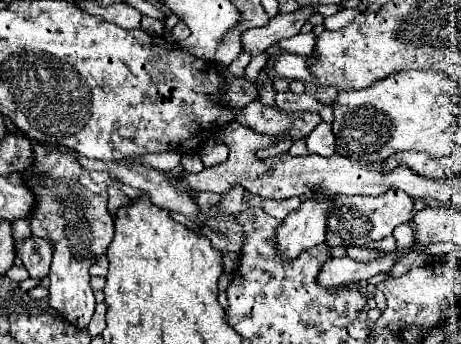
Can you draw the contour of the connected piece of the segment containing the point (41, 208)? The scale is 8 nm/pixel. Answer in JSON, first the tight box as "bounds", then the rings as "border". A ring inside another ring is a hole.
{"bounds":[24,143,114,327],"border":[[[34,143],[34,161],[24,171],[24,185],[36,193],[36,209],[32,209],[32,217],[28,217],[32,237],[44,237],[52,241],[52,267],[50,267],[50,305],[62,311],[64,319],[86,327],[94,313],[94,293],[90,287],[88,269],[96,263],[98,257],[104,255],[112,237],[114,237],[114,219],[108,213],[108,197],[88,193],[80,185],[80,163],[72,153],[64,153],[52,145],[52,153],[48,153],[46,143]]]}

